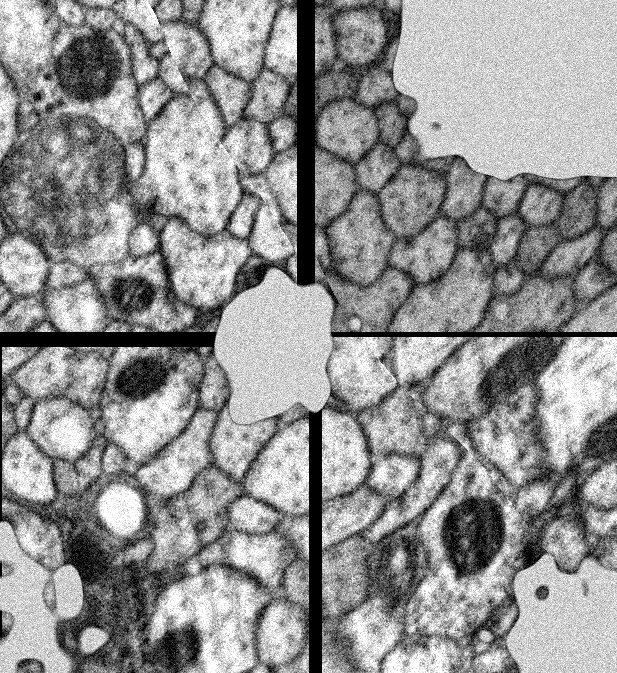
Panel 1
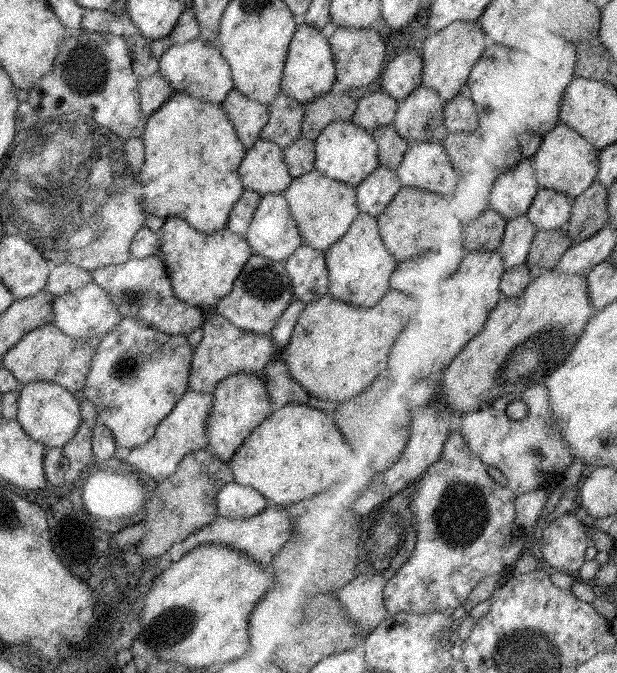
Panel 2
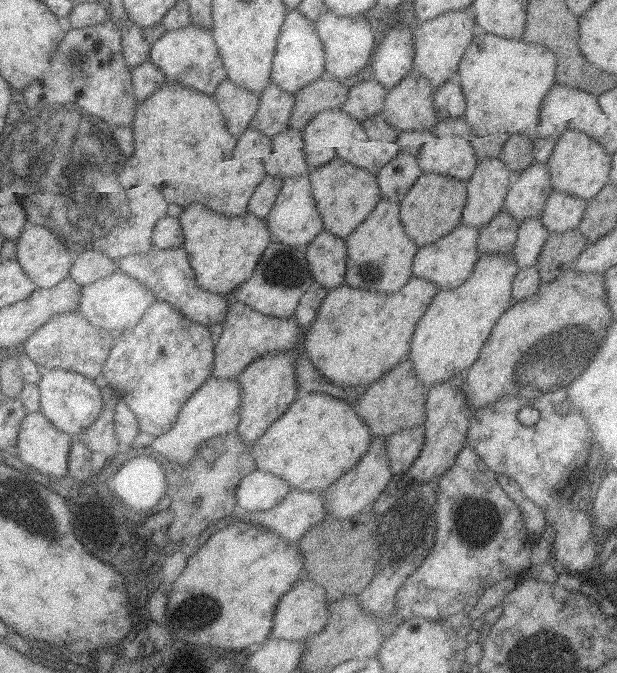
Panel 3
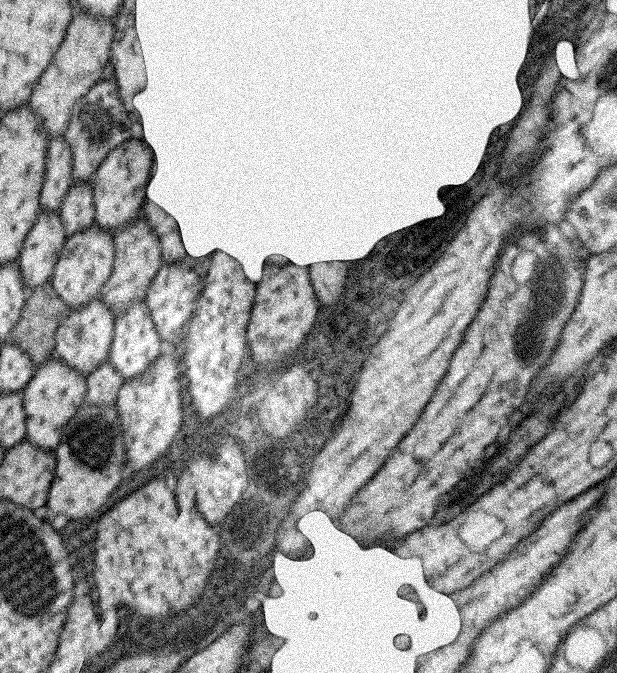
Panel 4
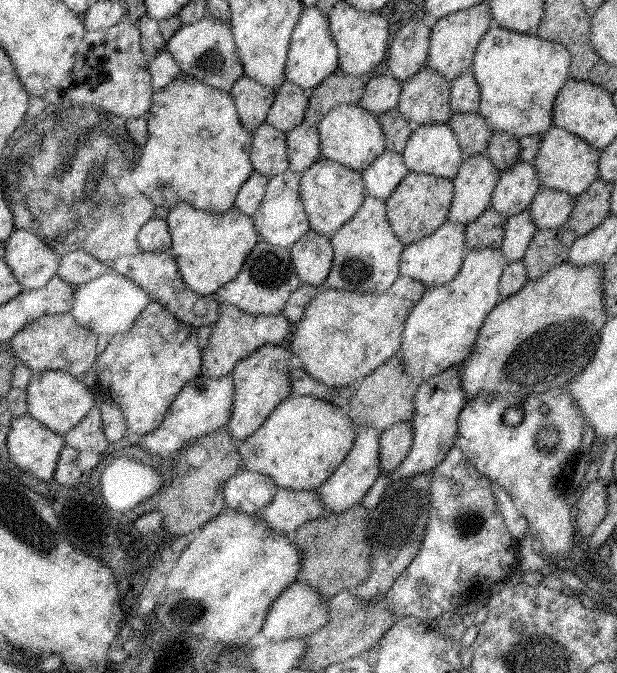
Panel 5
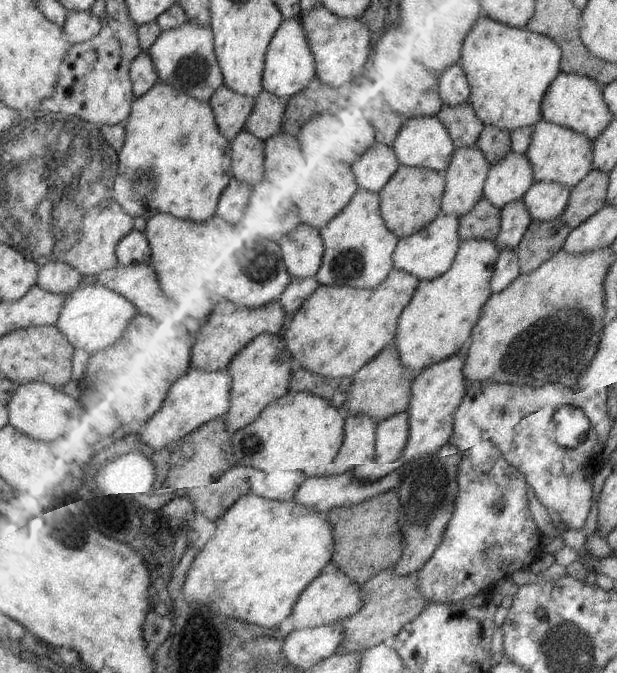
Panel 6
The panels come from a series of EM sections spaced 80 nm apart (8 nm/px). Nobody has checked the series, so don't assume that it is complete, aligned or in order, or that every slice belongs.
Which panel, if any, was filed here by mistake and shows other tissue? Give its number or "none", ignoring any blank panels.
4

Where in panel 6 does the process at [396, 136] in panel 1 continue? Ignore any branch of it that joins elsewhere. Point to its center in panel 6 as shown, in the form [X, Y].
[385, 120]

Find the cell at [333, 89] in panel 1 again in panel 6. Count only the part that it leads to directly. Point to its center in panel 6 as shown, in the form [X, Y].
[318, 98]

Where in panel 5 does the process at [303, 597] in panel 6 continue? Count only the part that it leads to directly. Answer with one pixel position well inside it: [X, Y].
[299, 611]

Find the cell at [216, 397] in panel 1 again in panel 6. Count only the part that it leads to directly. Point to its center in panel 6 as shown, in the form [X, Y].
[231, 329]

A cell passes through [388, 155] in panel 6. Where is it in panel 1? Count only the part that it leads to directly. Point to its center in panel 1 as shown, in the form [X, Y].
[379, 164]

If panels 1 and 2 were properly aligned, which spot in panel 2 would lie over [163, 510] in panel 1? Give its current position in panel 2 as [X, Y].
[148, 497]

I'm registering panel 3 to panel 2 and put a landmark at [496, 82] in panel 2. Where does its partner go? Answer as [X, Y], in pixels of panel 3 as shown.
[484, 74]

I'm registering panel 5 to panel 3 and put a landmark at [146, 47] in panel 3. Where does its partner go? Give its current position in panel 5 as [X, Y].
[161, 45]

